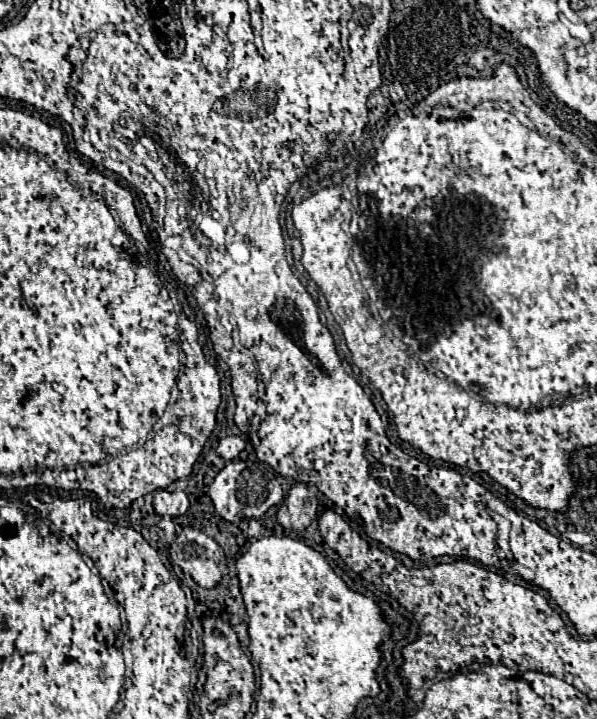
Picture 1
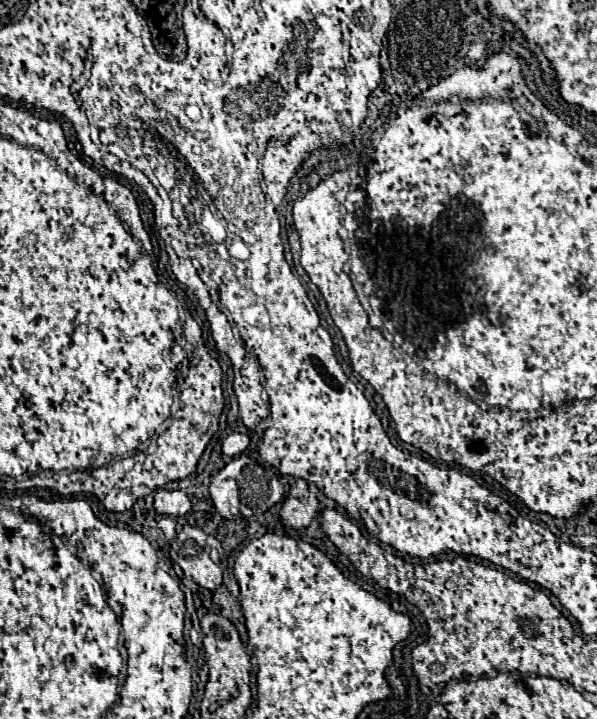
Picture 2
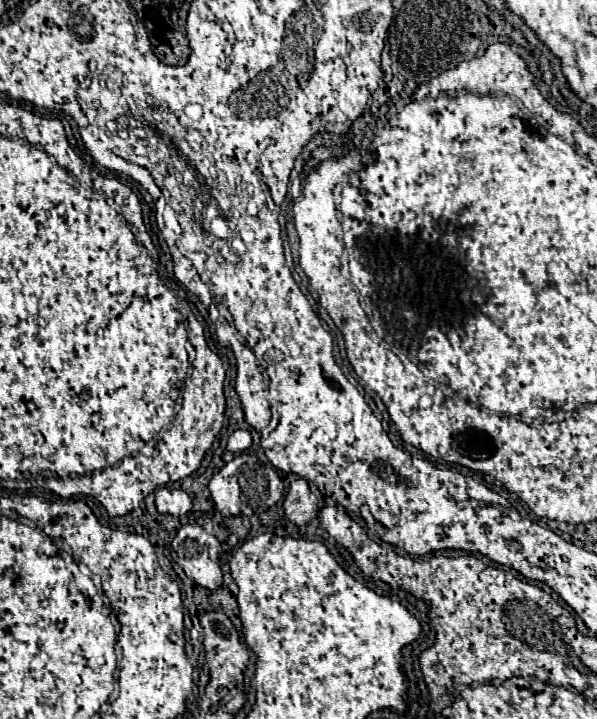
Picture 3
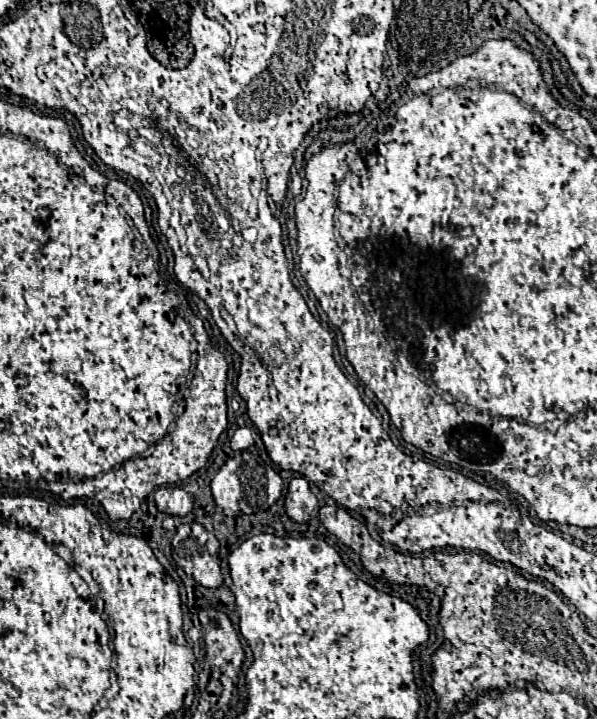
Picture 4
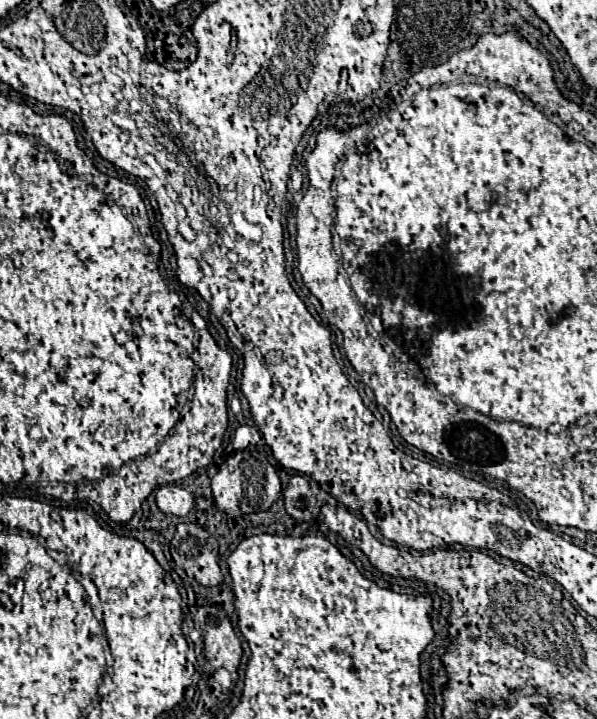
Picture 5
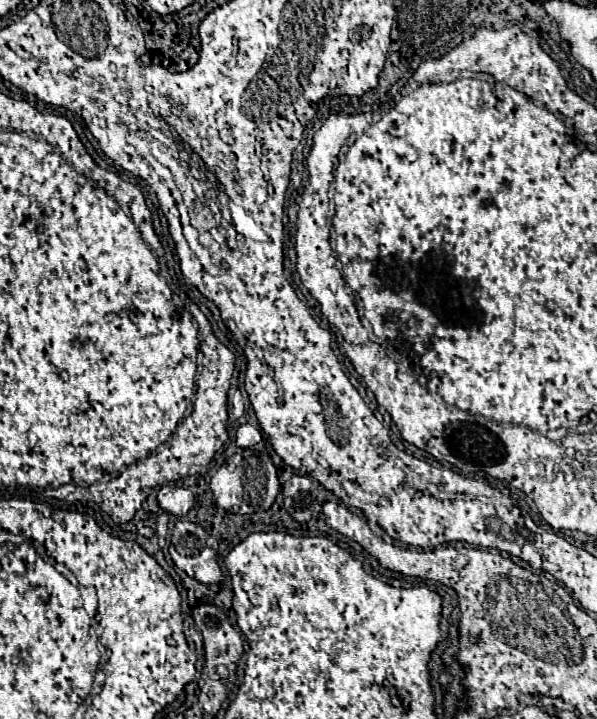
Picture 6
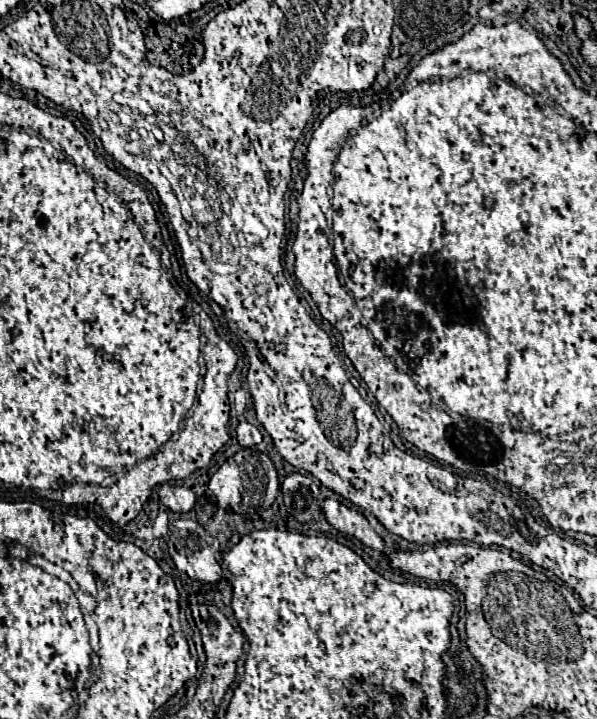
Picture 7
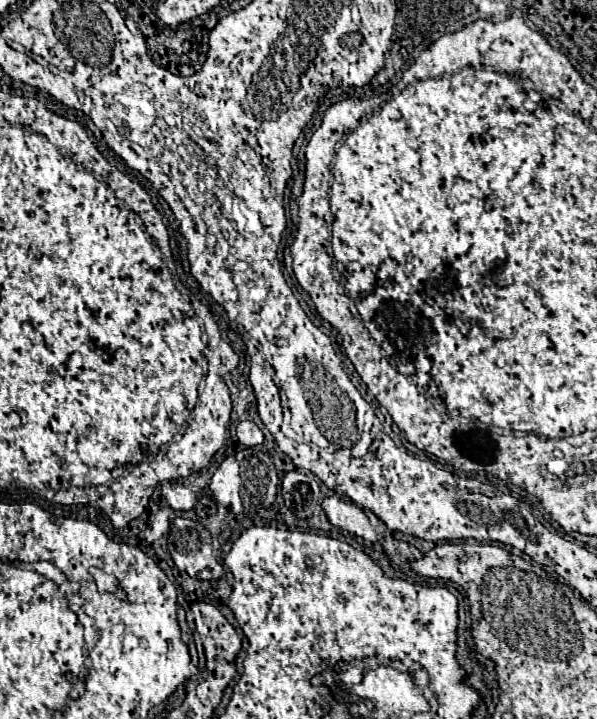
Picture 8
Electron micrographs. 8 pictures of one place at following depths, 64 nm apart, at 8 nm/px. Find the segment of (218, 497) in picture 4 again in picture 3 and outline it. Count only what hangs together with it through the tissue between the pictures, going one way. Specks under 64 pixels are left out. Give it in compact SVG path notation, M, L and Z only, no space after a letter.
M236 456L222 467L208 484L214 506L224 517L240 516L242 514L242 506L244 506L242 490L240 490L238 478L235 476L242 462L244 462L242 456Z

